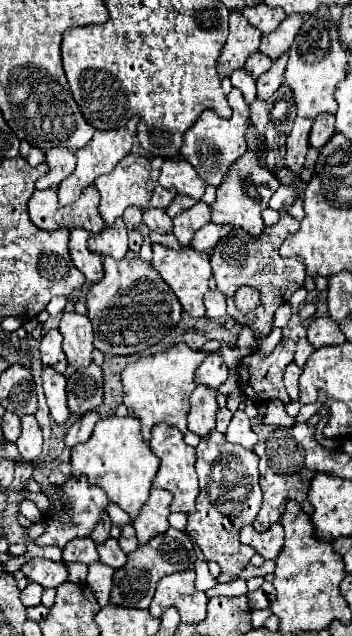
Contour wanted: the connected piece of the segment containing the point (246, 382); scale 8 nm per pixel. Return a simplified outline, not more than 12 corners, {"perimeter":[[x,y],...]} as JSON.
{"perimeter":[[291,339],[239,363],[239,387],[257,405],[289,403],[283,371],[293,361]]}

